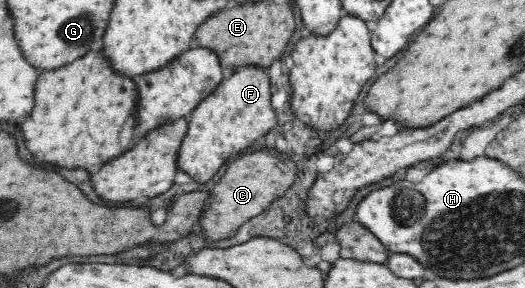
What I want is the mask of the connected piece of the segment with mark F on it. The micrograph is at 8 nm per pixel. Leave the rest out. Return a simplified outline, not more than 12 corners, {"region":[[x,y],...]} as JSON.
{"region":[[247,63],[188,116],[178,167],[208,182],[277,124],[266,67]]}

